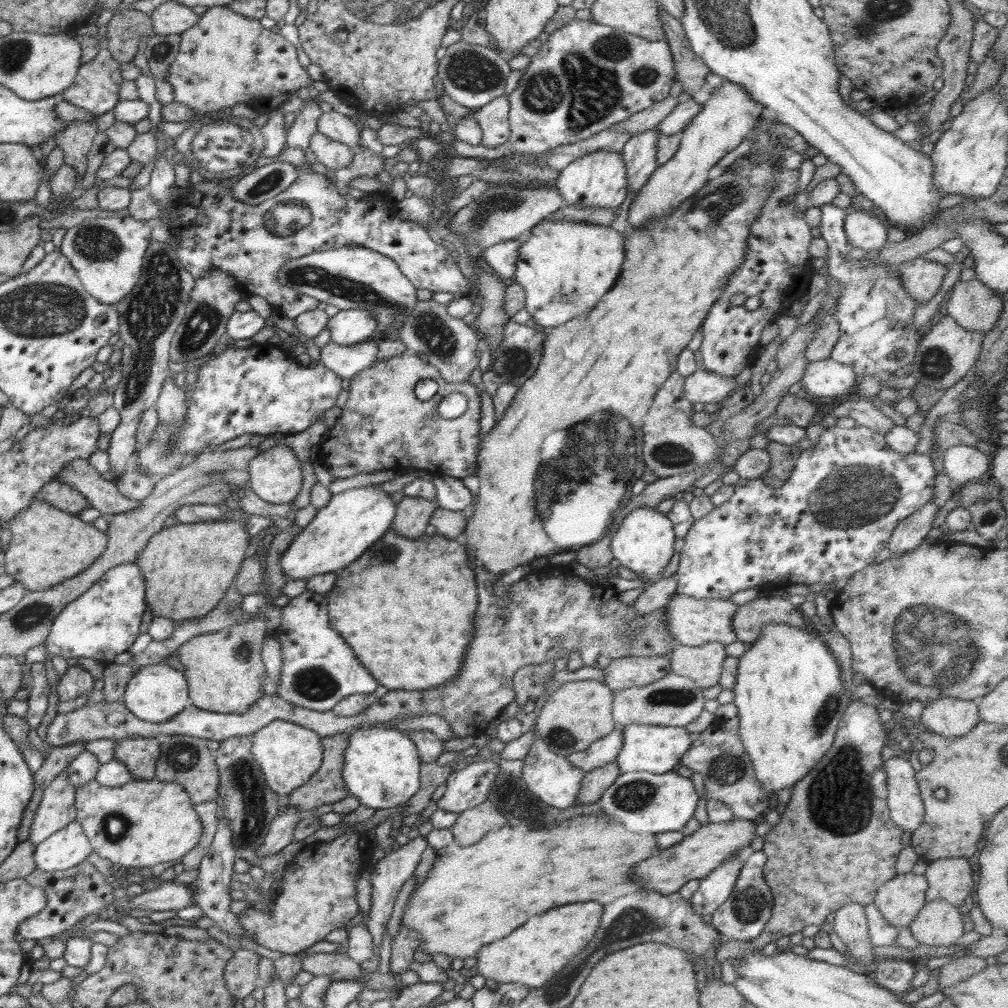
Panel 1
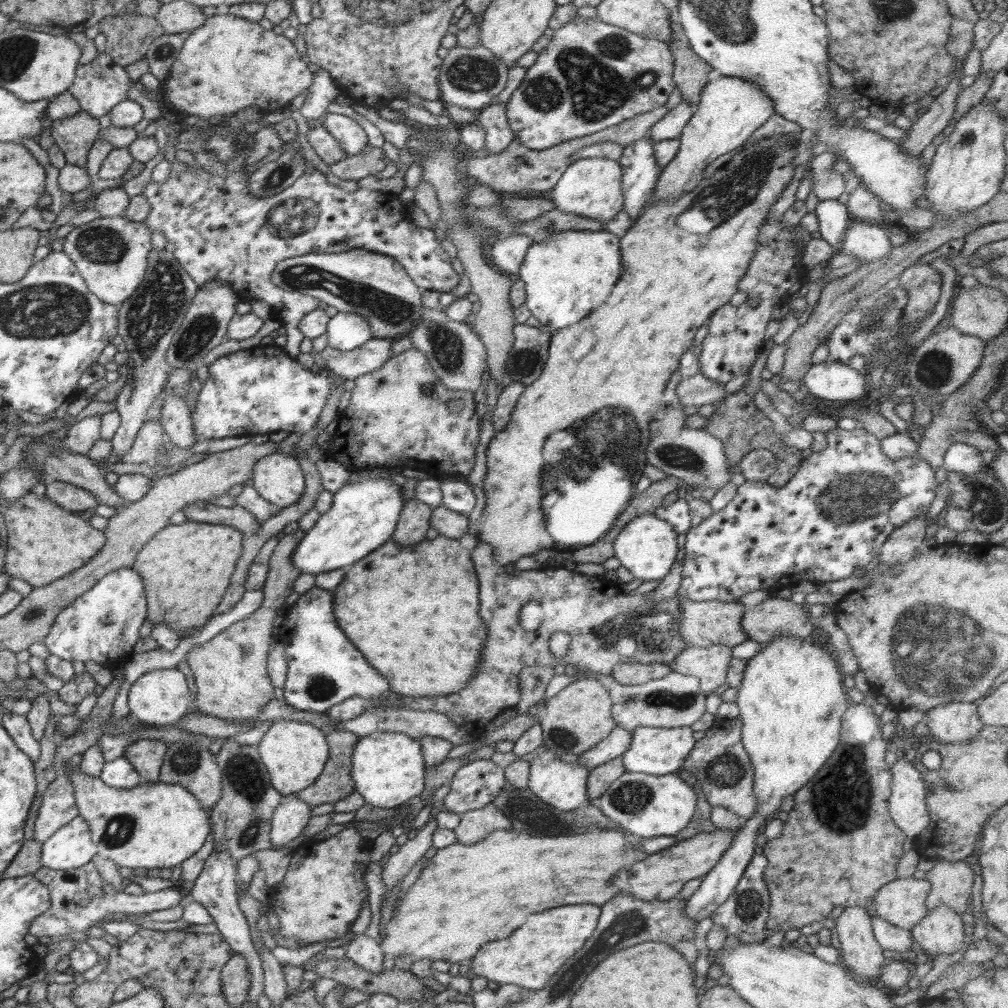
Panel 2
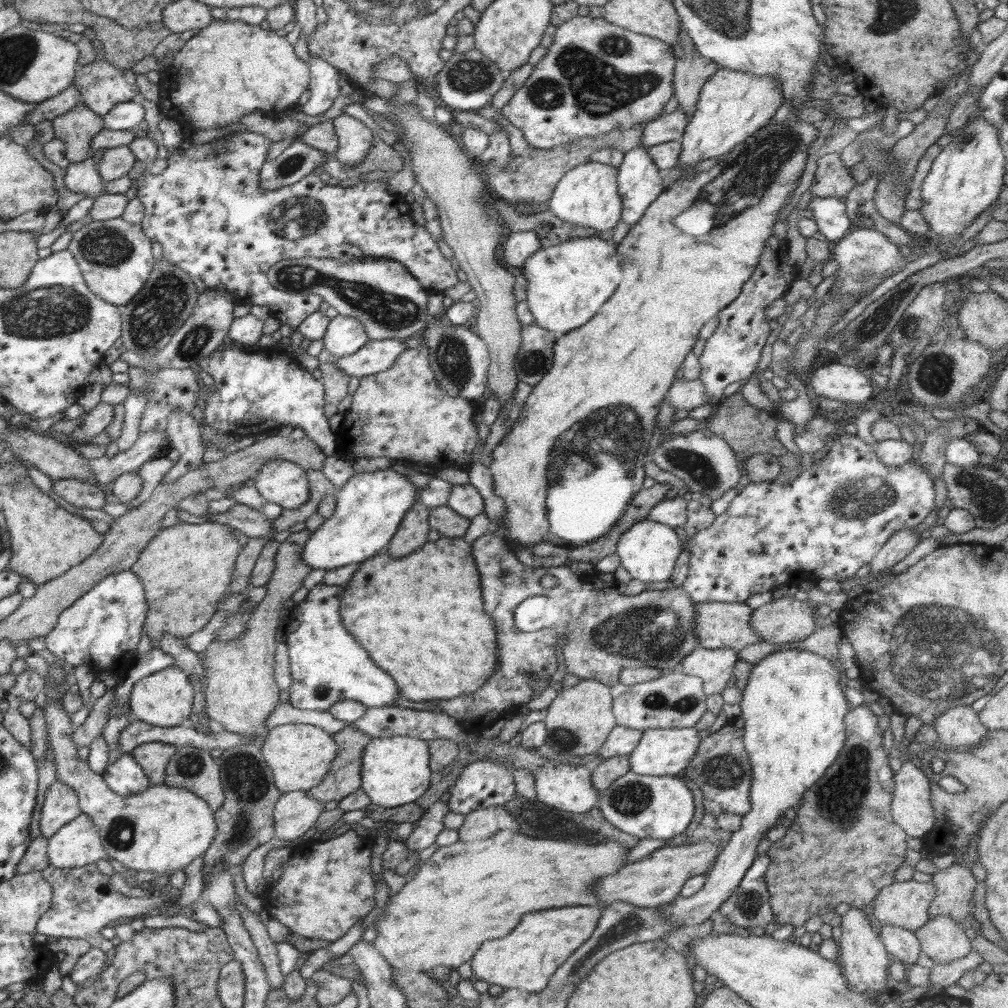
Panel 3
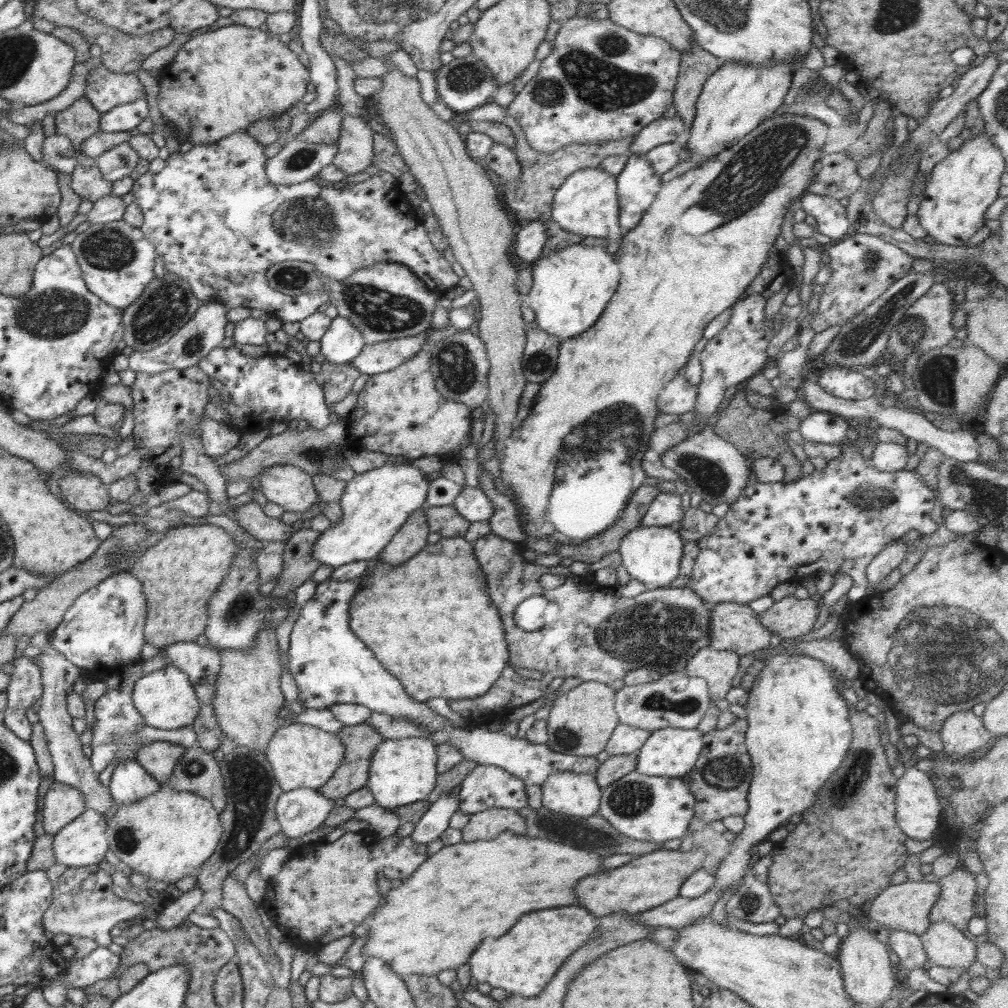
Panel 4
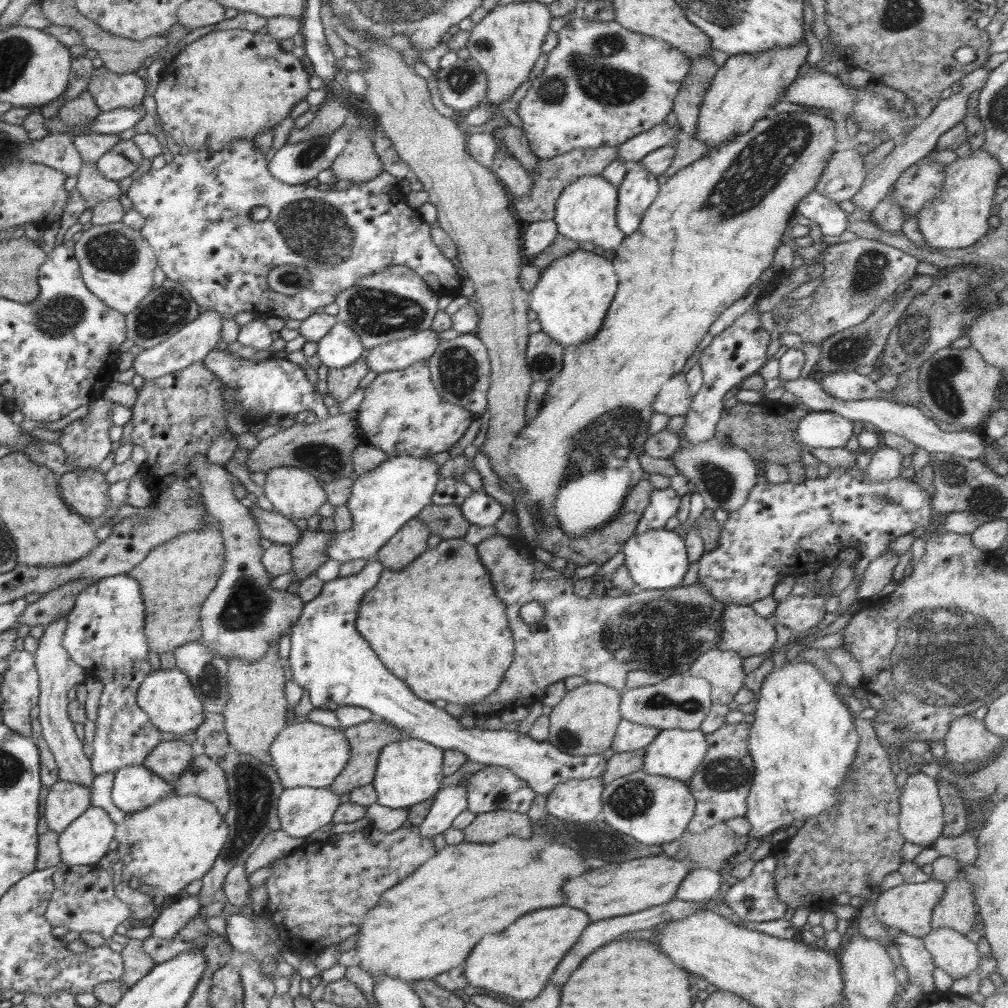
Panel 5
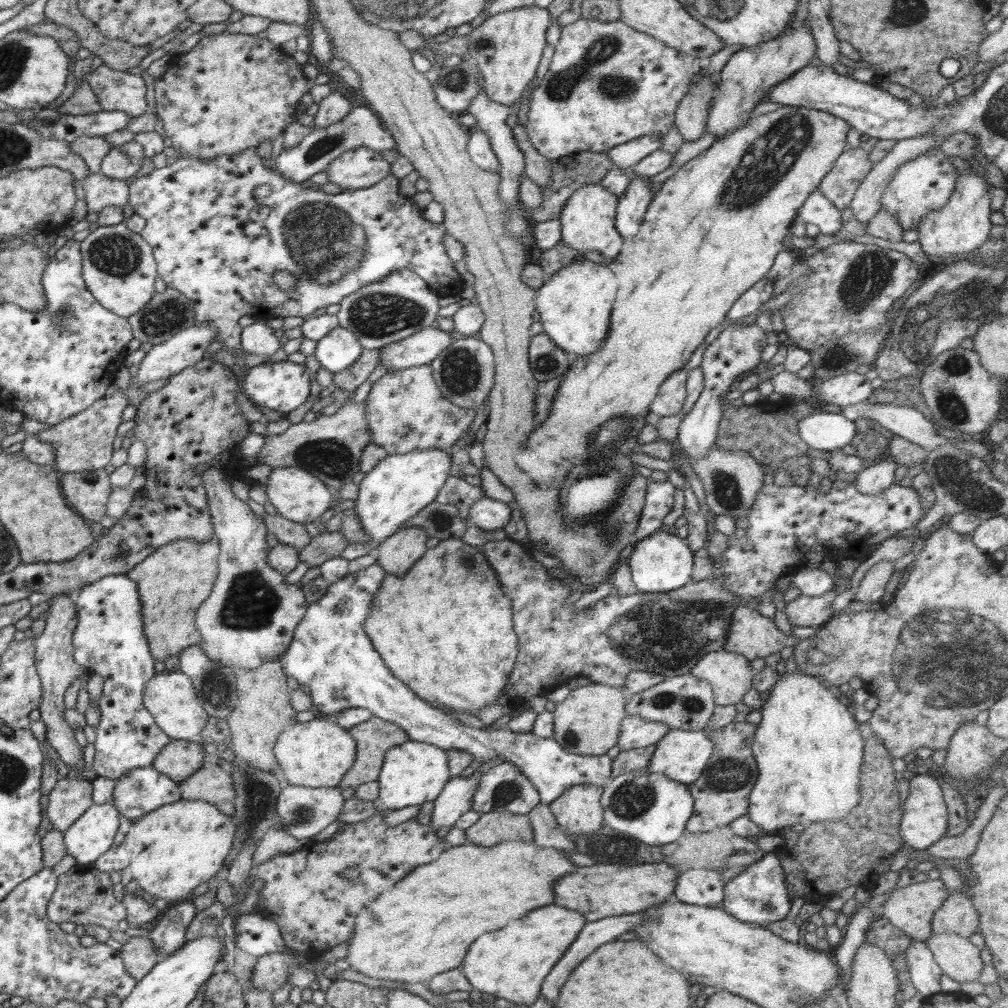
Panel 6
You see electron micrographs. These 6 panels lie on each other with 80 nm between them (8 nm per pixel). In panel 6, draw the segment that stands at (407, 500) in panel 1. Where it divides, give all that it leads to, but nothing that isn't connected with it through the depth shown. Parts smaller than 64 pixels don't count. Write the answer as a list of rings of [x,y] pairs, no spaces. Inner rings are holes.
[[[401,527],[376,548],[377,563],[387,573],[404,576],[427,551],[427,539],[427,531],[422,527]]]

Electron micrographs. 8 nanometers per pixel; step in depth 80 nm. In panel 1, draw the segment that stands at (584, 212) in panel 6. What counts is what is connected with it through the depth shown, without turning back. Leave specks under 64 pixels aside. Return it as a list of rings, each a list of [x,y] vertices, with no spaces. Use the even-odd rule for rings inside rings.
[[[599,150],[575,158],[561,170],[554,184],[566,206],[618,210],[626,199],[627,168],[621,152]]]

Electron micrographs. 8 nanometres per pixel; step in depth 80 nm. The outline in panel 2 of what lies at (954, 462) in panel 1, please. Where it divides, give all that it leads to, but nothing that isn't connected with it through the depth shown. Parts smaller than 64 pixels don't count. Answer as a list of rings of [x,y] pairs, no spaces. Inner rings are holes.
[[[953,442],[945,454],[943,468],[948,473],[956,472],[972,475],[986,469],[982,460],[981,452],[974,446],[968,446],[963,442]]]

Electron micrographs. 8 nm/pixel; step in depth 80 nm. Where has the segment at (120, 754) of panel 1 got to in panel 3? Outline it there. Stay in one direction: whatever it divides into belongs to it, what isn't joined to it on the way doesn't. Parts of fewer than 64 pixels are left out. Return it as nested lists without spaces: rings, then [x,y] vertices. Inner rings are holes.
[[[148,742],[136,746],[130,753],[154,785],[164,785],[168,760],[176,754],[176,747],[164,742]]]

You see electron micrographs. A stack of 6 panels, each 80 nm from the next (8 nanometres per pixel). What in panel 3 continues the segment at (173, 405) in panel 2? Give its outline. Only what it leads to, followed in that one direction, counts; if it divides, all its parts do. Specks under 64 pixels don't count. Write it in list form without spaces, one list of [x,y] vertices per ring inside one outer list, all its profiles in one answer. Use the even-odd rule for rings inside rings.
[[[174,409],[168,415],[165,432],[169,446],[178,450],[180,456],[161,483],[174,483],[186,472],[198,470],[197,468],[205,463],[202,454],[206,448],[202,445],[204,438],[200,424],[192,415],[180,409]]]

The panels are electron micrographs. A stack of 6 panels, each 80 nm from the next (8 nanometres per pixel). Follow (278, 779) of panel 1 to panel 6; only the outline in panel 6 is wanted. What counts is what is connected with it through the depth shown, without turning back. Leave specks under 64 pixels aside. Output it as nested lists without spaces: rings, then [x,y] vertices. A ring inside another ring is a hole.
[[[326,718],[298,722],[278,736],[274,746],[277,764],[289,784],[310,788],[338,787],[356,758],[356,741],[348,730]]]

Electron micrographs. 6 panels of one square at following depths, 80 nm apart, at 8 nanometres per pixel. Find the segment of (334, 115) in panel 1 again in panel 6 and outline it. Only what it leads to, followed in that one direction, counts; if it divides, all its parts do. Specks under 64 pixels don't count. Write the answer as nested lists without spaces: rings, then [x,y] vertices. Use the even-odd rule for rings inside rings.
[[[358,147],[331,160],[324,171],[330,182],[348,191],[370,188],[391,174],[391,166],[382,158],[382,153],[374,152],[371,148]]]

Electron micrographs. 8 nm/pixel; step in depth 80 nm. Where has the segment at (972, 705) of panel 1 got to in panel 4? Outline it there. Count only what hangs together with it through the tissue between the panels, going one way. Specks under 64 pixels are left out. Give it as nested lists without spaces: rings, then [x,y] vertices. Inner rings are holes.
[[[971,710],[956,712],[943,722],[940,739],[944,753],[950,756],[976,756],[996,744],[980,717]]]

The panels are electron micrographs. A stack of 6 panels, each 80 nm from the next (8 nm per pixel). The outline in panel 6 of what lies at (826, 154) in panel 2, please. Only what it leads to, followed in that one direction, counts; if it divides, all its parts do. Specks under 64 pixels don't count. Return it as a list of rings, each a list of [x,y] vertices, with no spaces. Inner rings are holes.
[[[860,147],[846,150],[822,179],[819,190],[840,212],[844,212],[849,209],[856,190],[873,166],[869,154]]]

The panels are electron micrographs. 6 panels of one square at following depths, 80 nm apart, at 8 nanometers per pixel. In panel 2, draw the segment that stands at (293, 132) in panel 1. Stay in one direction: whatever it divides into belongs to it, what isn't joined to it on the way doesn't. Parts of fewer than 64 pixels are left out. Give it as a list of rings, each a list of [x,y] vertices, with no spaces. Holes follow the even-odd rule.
[[[325,68],[320,69],[317,75],[313,75],[312,84],[308,89],[309,93],[304,104],[299,108],[302,116],[308,121],[324,115],[327,112],[326,107],[341,94],[331,74]]]

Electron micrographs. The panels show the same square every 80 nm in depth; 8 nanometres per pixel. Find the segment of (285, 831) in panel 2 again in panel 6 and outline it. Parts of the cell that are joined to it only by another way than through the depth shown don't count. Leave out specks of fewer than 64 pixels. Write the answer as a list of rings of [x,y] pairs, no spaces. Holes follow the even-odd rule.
[[[290,784],[281,789],[278,801],[276,802],[276,814],[281,821],[281,829],[294,838],[305,838],[310,840],[322,832],[329,824],[338,818],[344,808],[345,798],[339,787],[310,788],[307,786],[296,786]]]

